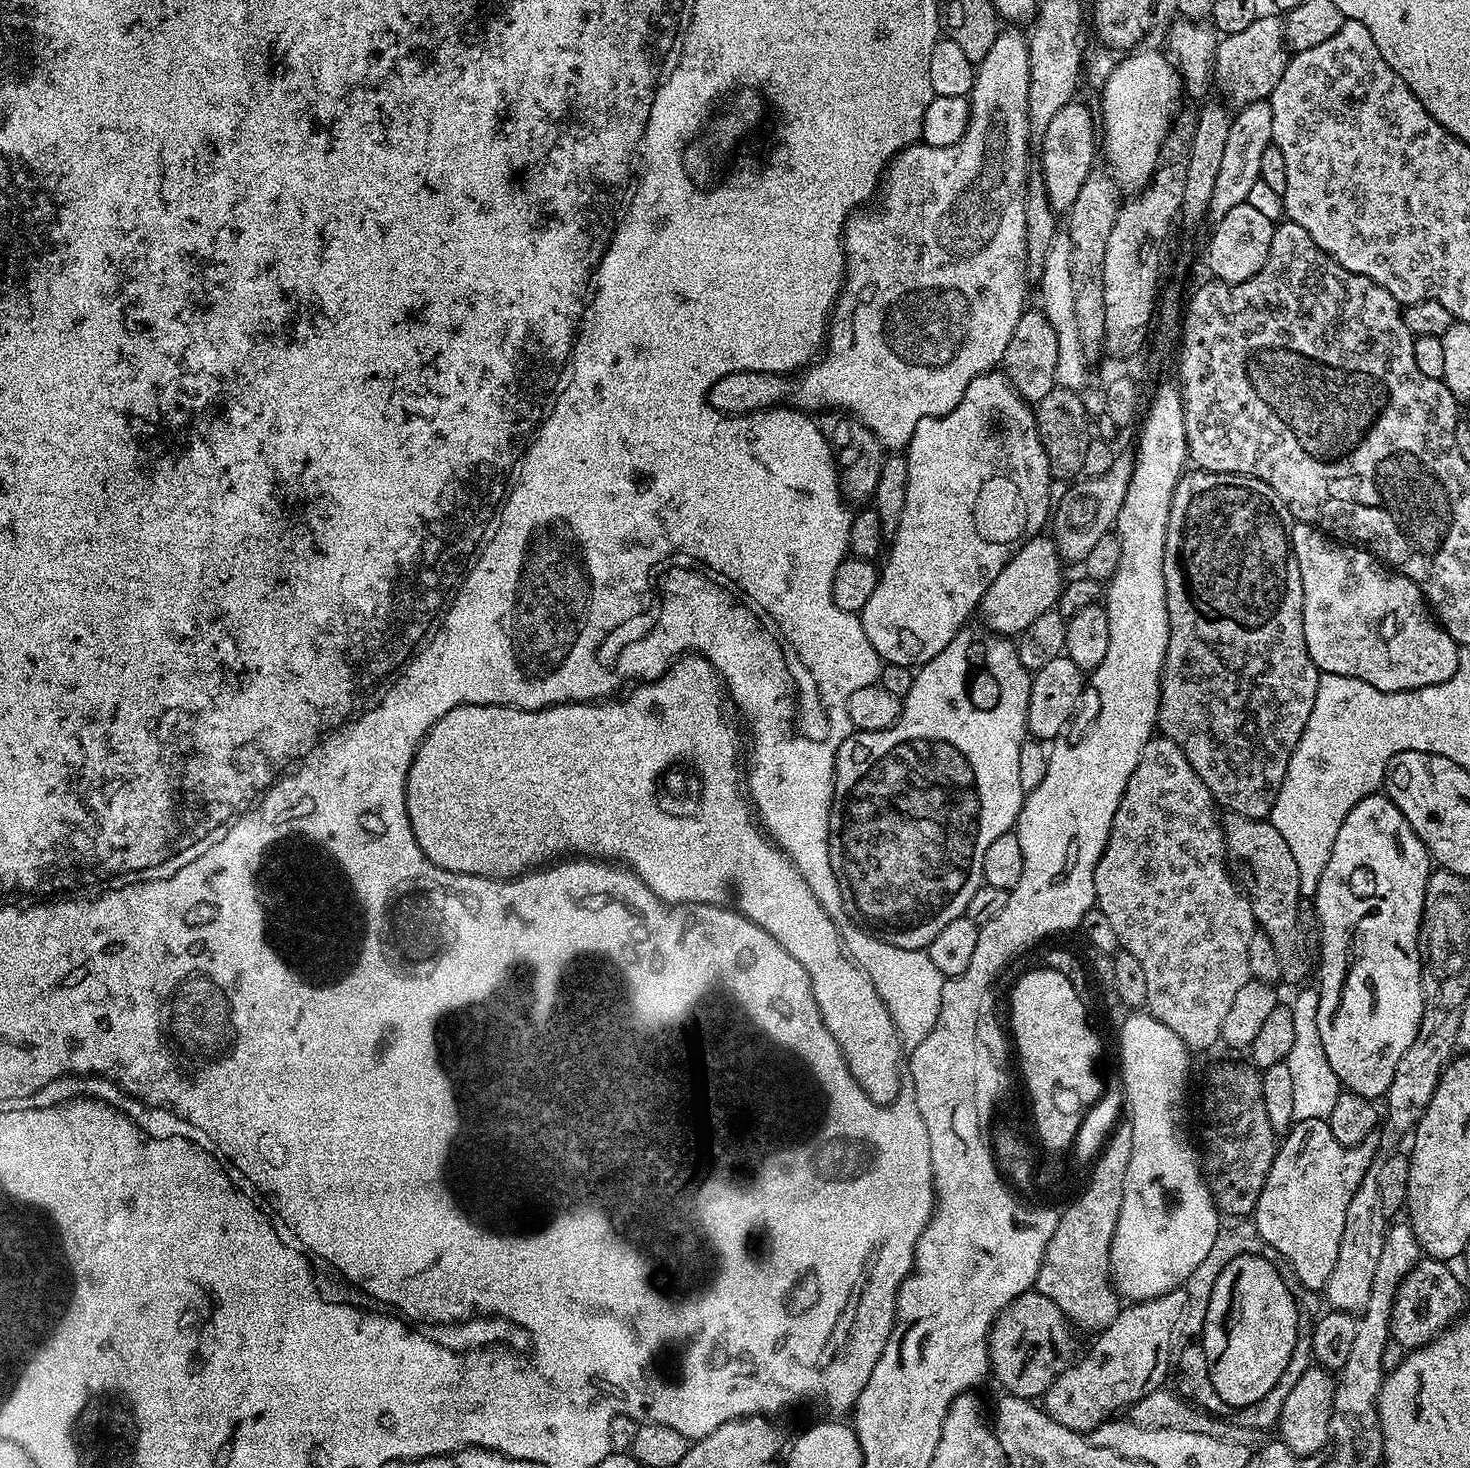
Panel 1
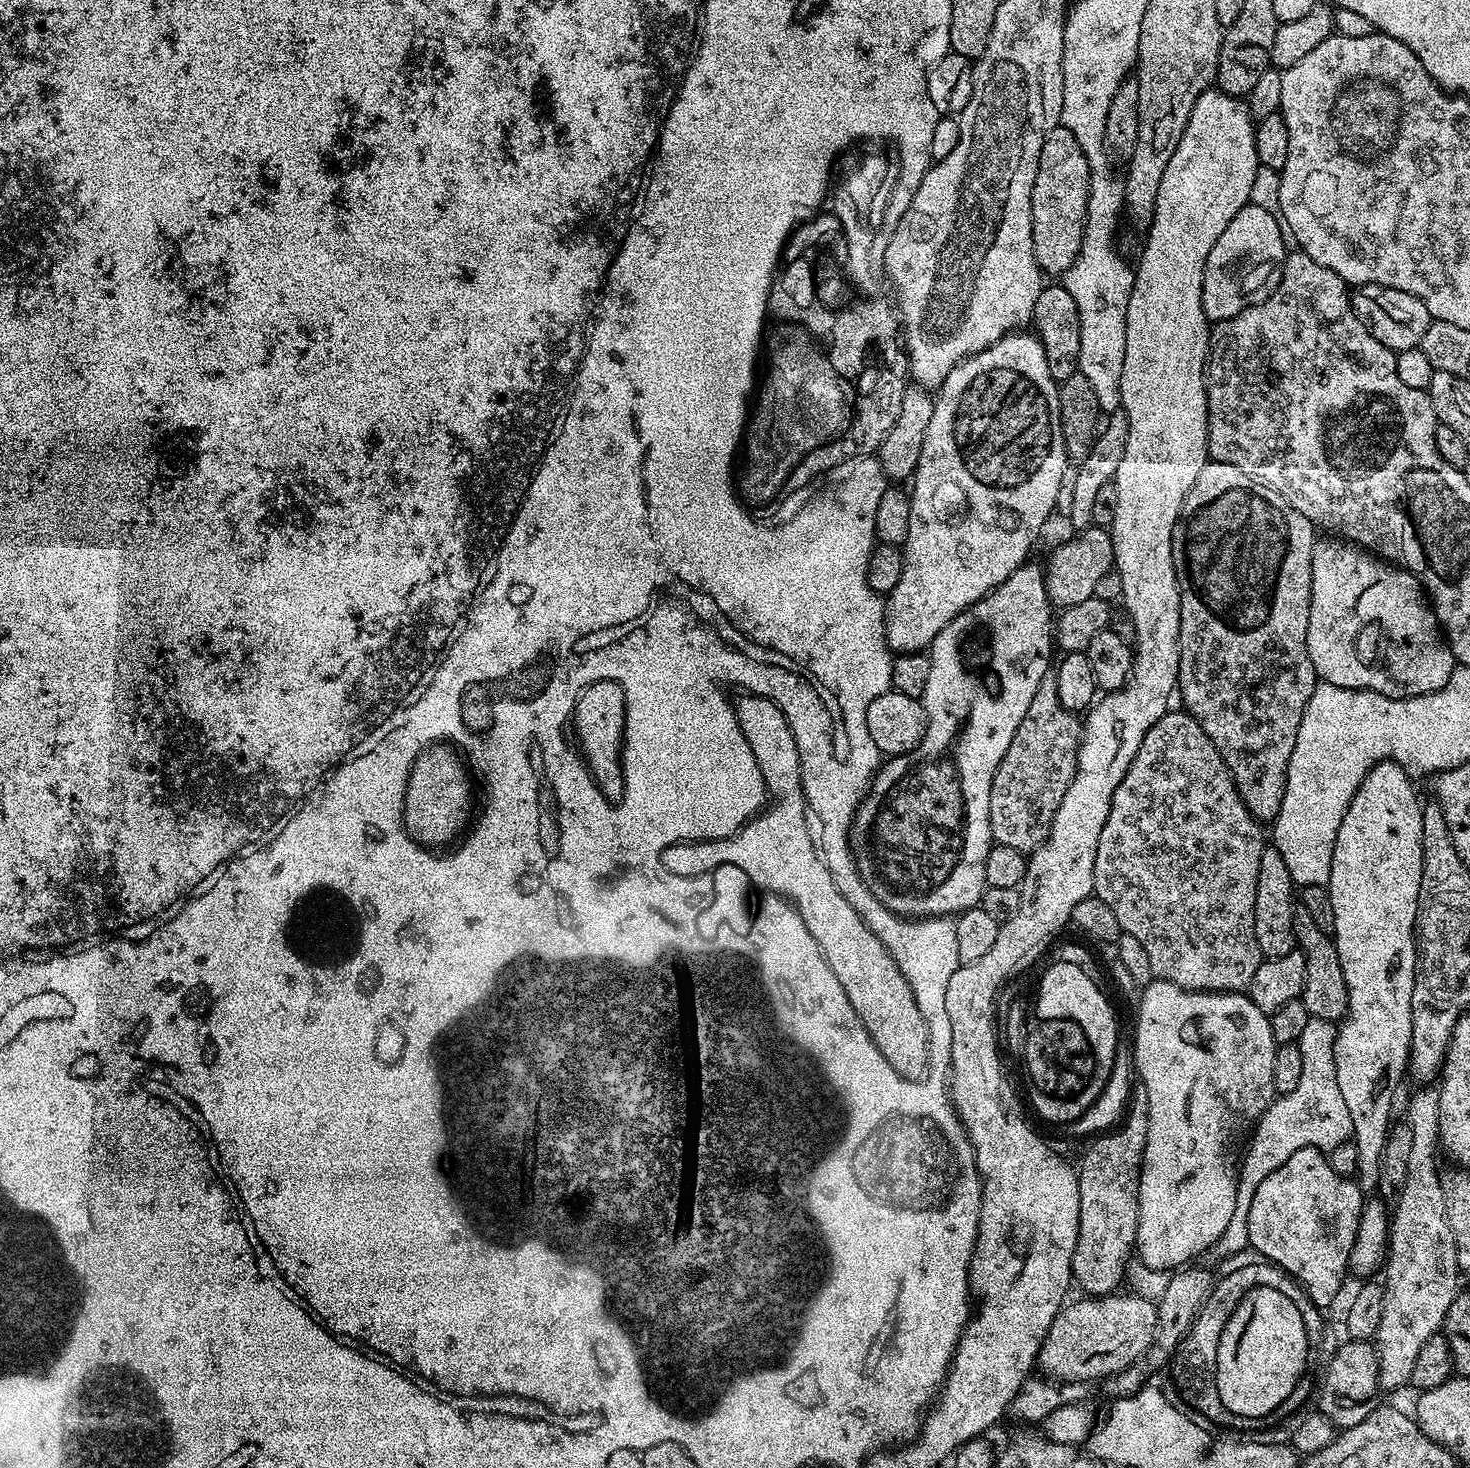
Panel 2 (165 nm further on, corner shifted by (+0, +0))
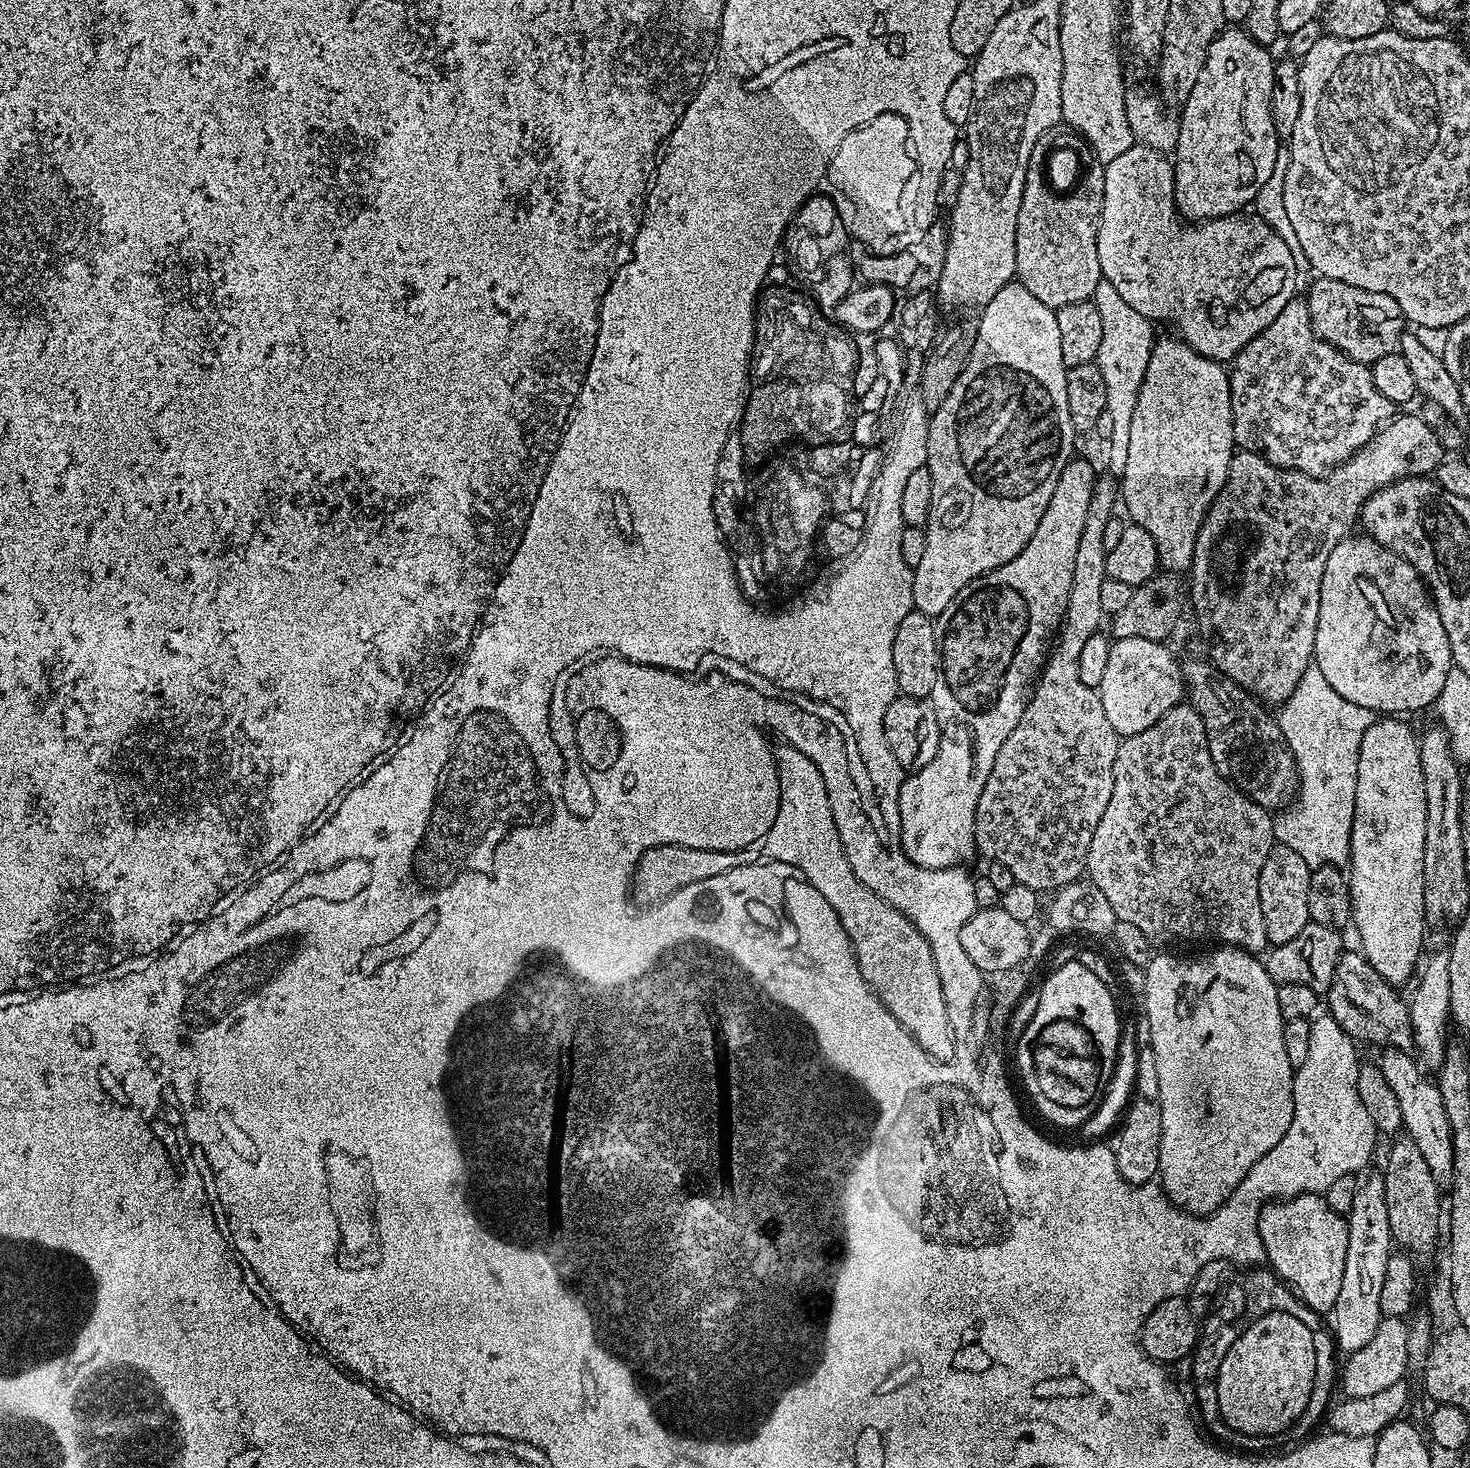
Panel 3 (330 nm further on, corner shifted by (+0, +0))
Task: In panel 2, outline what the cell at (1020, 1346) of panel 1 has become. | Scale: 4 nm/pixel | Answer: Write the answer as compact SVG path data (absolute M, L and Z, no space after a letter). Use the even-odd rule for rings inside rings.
M1109 1294L1095 1298L1073 1299L1065 1303L1064 1307L1054 1318L1048 1333L1040 1345L1038 1357L1038 1368L1045 1377L1053 1381L1065 1380L1068 1384L1080 1384L1083 1380L1107 1381L1116 1376L1119 1372L1125 1372L1133 1367L1146 1352L1154 1348L1158 1340L1158 1314L1156 1304L1144 1294Z

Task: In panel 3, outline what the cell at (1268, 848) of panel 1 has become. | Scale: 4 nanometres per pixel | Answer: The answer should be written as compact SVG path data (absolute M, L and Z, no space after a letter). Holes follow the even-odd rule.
M1344 950L1340 953L1338 966L1334 966L1334 978L1326 993L1326 1012L1353 1041L1365 1040L1375 1046L1401 1048L1403 1052L1411 1053L1414 1045L1408 1000L1396 992L1399 991L1390 982L1386 982L1386 978L1382 978L1374 966L1370 966L1363 954L1356 950Z

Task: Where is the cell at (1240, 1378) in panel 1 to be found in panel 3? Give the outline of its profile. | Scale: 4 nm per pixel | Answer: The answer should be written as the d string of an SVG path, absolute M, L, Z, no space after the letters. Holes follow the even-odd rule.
M1271 1312L1255 1320L1226 1350L1218 1370L1218 1410L1223 1420L1254 1435L1295 1424L1316 1380L1316 1340L1294 1314Z

